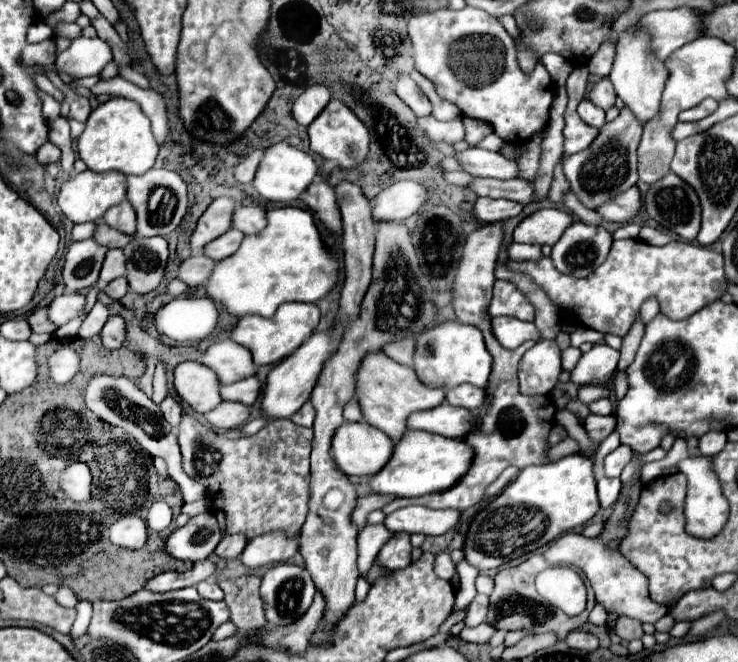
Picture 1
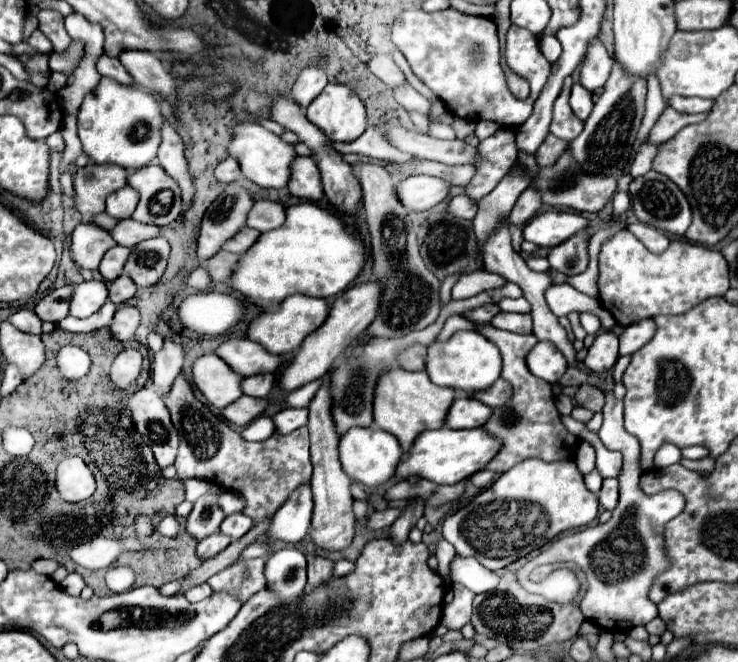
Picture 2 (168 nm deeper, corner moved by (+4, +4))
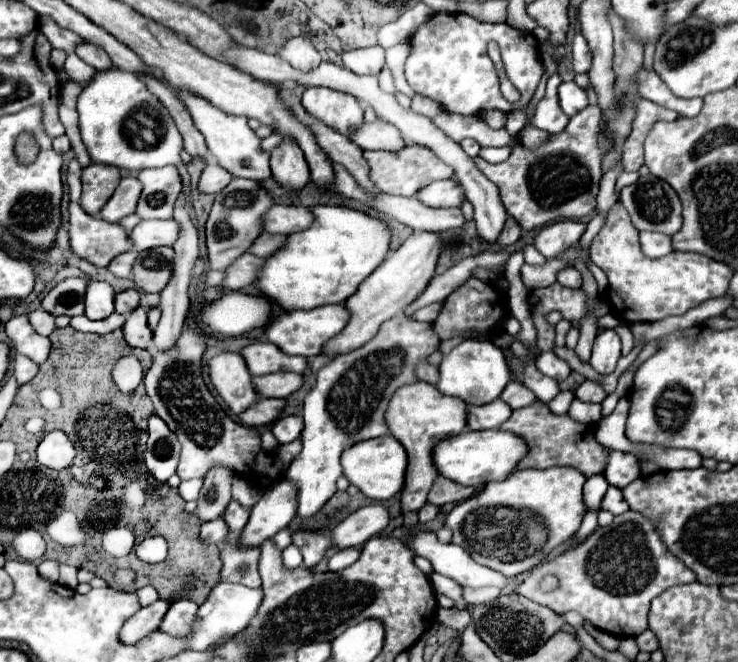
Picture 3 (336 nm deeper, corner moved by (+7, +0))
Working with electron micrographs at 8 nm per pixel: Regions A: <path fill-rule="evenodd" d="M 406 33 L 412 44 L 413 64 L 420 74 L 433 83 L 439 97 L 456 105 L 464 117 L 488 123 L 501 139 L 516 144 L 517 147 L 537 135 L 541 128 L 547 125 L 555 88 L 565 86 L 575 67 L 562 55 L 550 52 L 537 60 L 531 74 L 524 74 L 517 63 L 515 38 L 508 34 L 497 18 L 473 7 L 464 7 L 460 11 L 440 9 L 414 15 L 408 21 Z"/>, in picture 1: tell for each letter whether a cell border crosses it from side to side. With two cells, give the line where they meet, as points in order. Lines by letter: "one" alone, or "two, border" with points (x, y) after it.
A: two, border (541, 59), (544, 68), (556, 86)

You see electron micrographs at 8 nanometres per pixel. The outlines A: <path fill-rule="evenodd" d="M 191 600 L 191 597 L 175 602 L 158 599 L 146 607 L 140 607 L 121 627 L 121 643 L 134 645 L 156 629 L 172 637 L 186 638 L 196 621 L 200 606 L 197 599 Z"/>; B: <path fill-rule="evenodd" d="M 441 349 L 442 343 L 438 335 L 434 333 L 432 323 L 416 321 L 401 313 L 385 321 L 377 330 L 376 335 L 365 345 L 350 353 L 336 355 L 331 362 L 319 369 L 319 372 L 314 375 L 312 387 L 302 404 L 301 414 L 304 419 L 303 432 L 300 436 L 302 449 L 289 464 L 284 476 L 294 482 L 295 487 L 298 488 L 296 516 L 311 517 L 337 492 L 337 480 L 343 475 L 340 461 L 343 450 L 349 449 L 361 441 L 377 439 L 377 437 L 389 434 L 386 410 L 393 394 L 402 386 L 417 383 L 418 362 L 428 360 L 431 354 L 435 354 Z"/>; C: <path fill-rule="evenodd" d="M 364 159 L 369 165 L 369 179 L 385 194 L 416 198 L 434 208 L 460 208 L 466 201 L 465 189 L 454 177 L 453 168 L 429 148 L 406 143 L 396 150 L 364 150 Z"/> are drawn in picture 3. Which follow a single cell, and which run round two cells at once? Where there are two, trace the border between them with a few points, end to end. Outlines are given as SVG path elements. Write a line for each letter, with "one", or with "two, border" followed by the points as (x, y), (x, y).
A: two, border (171, 602), (158, 624), (159, 628)
B: one
C: two, border (453, 177), (434, 180), (425, 185), (416, 194), (416, 197)

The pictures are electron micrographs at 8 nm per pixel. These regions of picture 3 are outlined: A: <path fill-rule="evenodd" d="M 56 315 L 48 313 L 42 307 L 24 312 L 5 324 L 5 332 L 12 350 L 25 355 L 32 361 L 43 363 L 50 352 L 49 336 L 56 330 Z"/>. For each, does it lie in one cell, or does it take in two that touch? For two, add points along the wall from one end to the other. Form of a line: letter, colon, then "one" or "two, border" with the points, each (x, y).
A: two, border (27, 312), (29, 323), (40, 334), (48, 337)

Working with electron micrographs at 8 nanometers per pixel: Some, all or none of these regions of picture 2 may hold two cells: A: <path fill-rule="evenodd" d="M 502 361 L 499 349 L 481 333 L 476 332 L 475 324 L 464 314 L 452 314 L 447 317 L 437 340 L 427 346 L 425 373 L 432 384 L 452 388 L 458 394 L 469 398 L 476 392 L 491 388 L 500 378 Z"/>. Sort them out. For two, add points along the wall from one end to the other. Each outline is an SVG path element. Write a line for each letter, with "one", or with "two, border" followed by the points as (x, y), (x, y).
A: two, border (474, 330), (456, 330), (445, 340), (437, 340)

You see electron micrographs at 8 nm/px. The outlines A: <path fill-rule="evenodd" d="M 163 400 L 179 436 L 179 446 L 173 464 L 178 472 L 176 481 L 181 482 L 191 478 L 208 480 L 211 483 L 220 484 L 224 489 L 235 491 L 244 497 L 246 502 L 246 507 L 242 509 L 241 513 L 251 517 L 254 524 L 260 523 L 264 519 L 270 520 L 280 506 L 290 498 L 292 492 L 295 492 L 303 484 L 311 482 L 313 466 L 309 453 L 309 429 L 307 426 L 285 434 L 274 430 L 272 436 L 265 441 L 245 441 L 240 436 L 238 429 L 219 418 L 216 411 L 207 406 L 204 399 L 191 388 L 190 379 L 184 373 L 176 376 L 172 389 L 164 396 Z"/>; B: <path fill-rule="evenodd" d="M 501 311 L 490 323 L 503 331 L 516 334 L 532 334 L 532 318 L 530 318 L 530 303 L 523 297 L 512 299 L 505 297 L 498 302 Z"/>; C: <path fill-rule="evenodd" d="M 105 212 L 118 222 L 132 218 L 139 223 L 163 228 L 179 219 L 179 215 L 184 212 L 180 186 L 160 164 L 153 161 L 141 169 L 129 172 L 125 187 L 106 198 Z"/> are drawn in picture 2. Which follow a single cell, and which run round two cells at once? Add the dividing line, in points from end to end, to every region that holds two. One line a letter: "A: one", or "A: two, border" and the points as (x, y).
A: one
B: two, border (501, 311), (515, 311), (528, 314)
C: two, border (126, 184), (129, 184), (138, 194), (138, 202), (131, 217)

